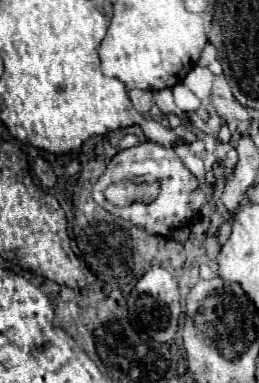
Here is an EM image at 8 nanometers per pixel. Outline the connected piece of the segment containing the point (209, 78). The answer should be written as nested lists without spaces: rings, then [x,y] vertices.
[[[193,67],[187,77],[183,79],[183,83],[203,101],[211,95],[211,83],[213,83],[213,73],[207,67]]]

